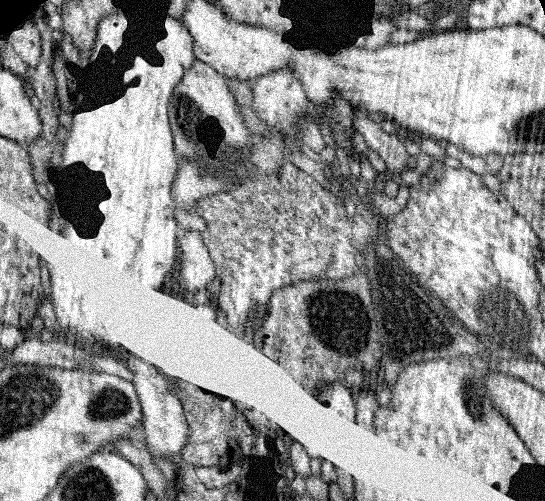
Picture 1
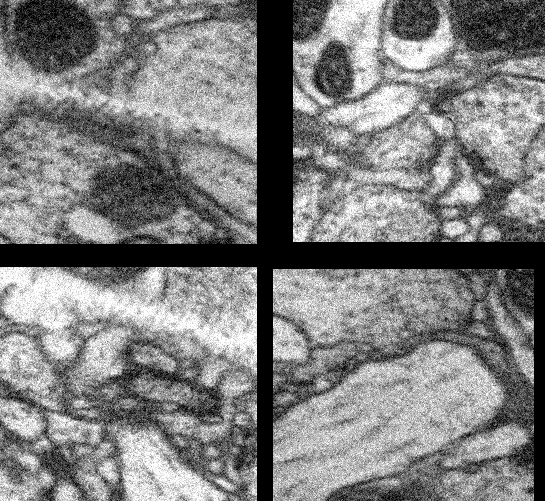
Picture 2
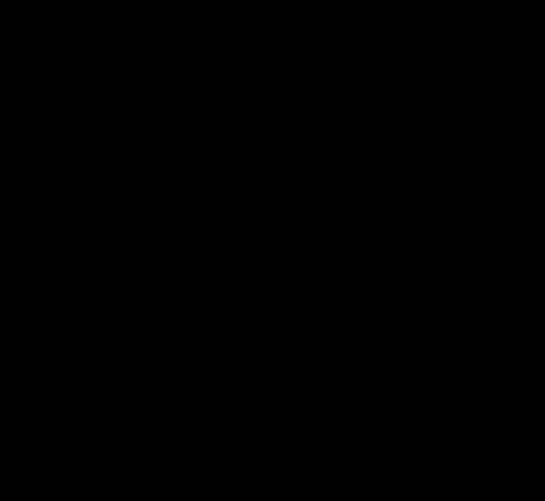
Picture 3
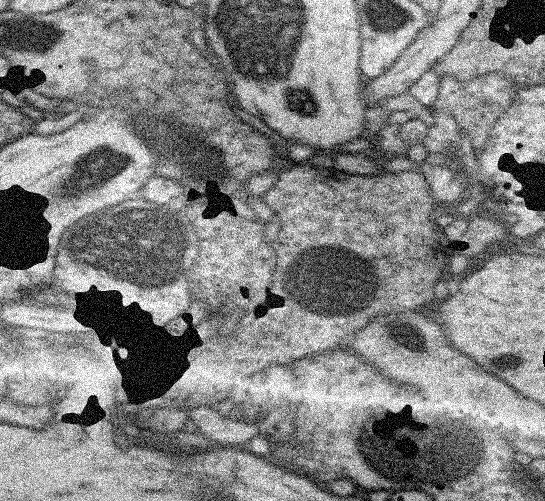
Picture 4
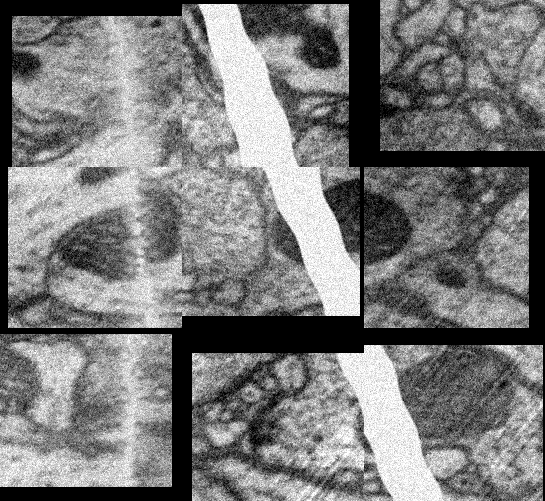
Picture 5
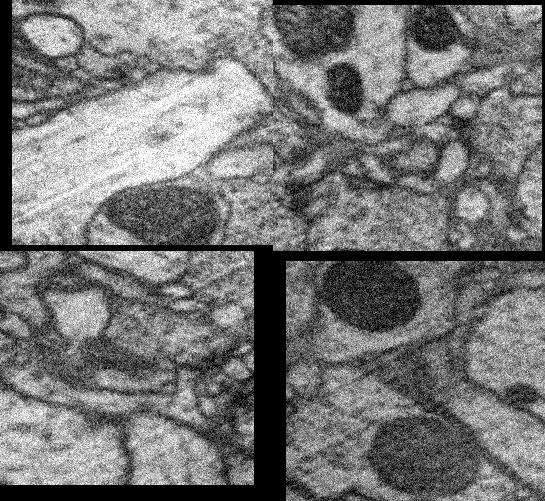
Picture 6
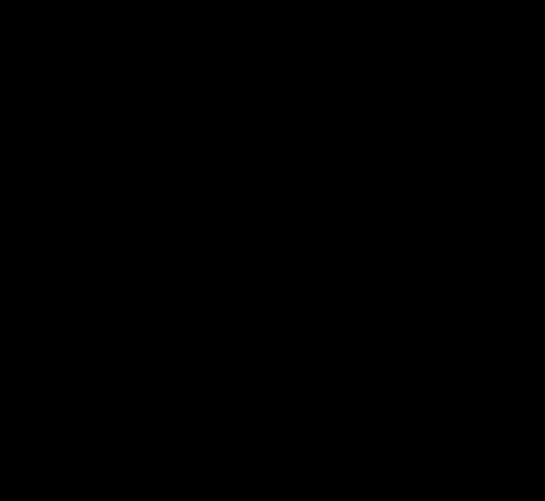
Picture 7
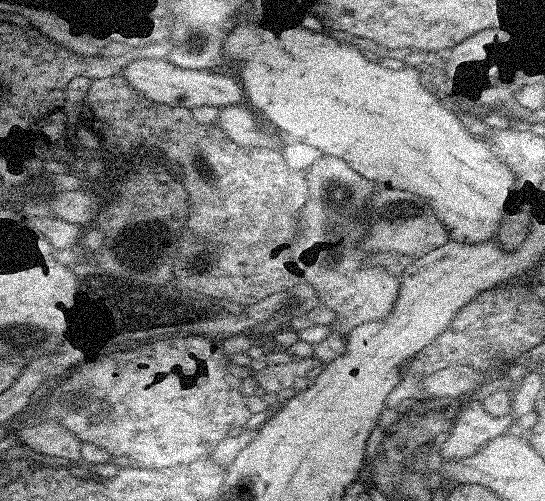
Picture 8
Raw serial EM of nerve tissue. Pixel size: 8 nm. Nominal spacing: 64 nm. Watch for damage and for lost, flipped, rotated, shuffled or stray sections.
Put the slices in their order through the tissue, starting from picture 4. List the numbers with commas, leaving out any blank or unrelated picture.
4, 5, 6, 2, 1, 8

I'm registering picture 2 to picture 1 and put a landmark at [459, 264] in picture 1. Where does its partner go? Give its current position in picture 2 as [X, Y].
[67, 177]

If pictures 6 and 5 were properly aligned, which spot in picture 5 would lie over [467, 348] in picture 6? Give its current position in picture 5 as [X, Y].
[475, 259]

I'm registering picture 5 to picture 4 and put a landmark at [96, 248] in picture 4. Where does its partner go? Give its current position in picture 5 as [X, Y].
[95, 252]

